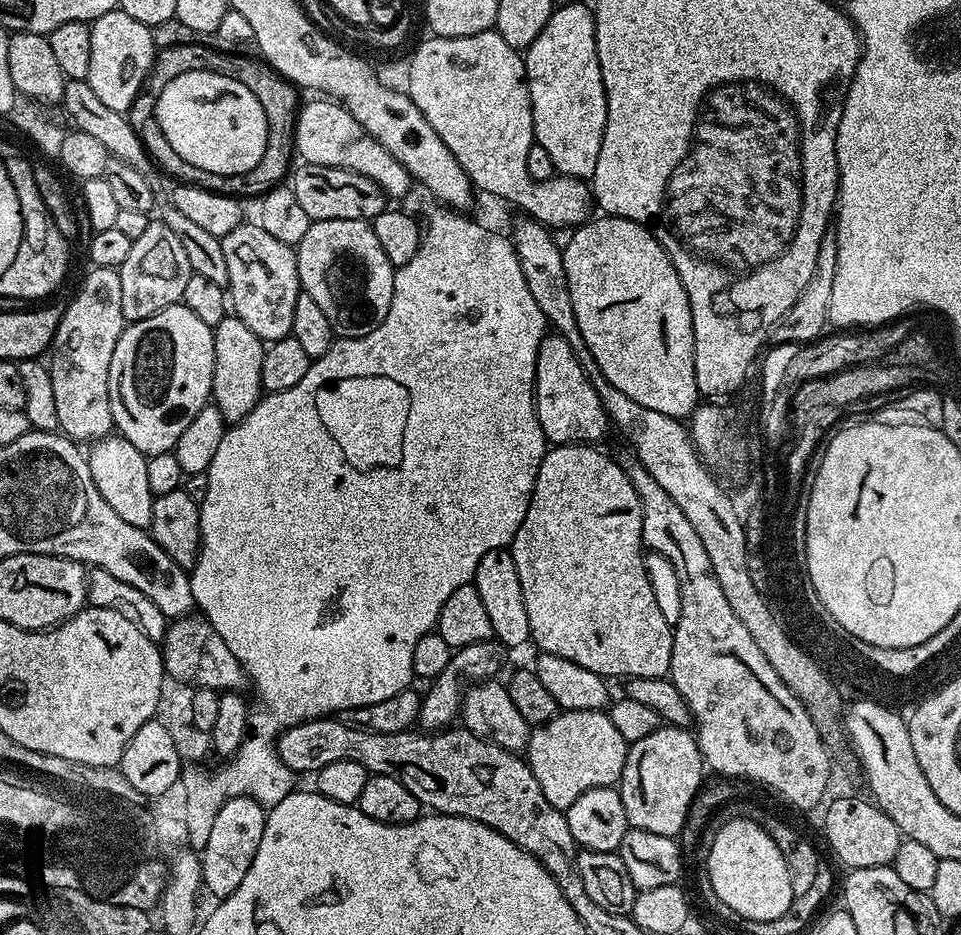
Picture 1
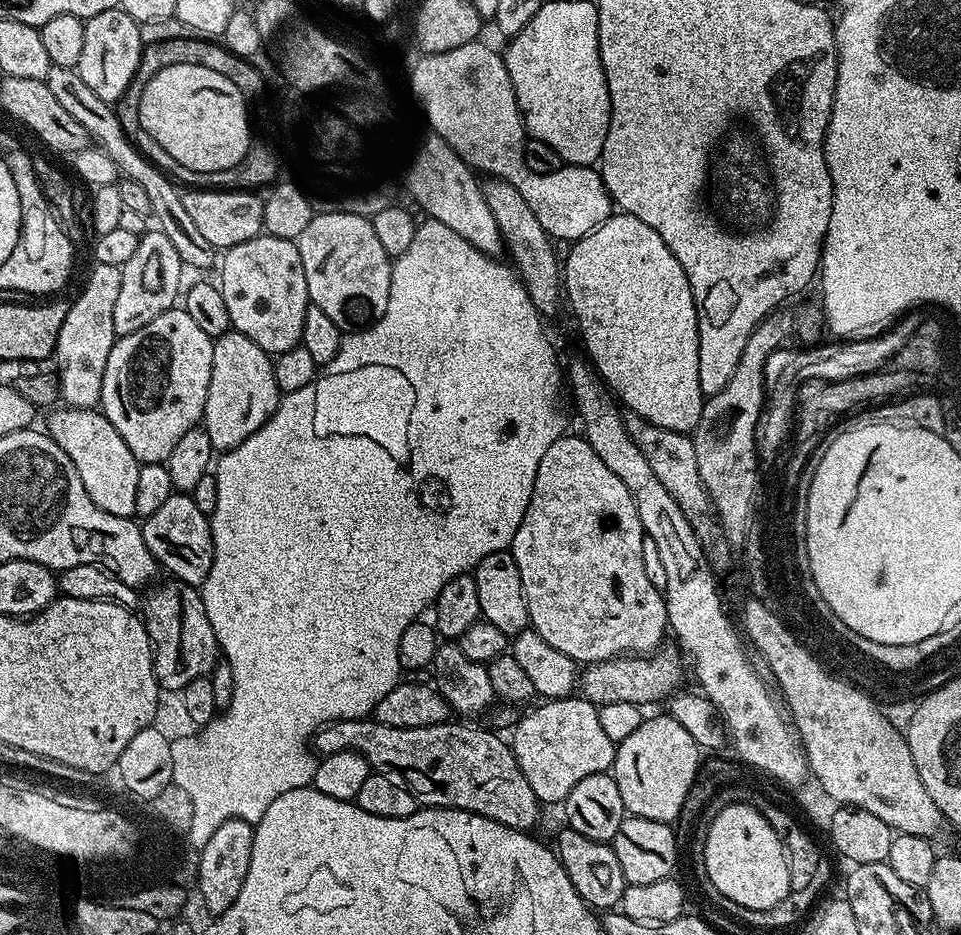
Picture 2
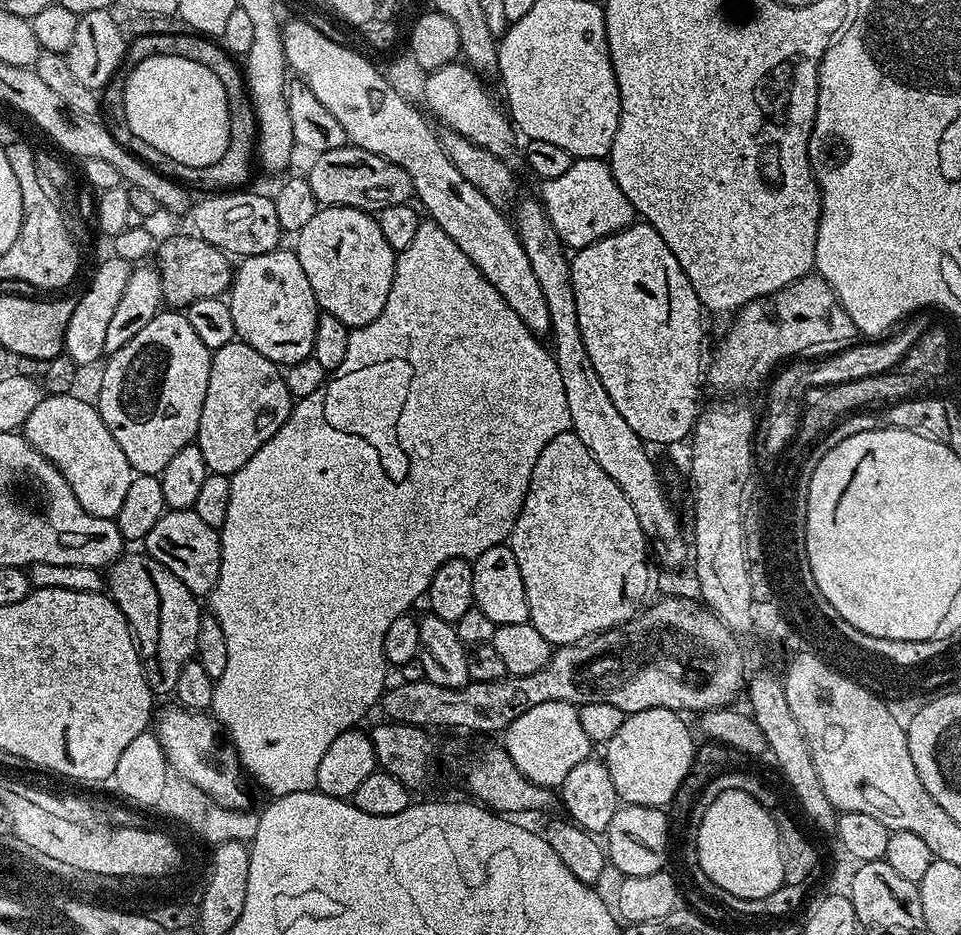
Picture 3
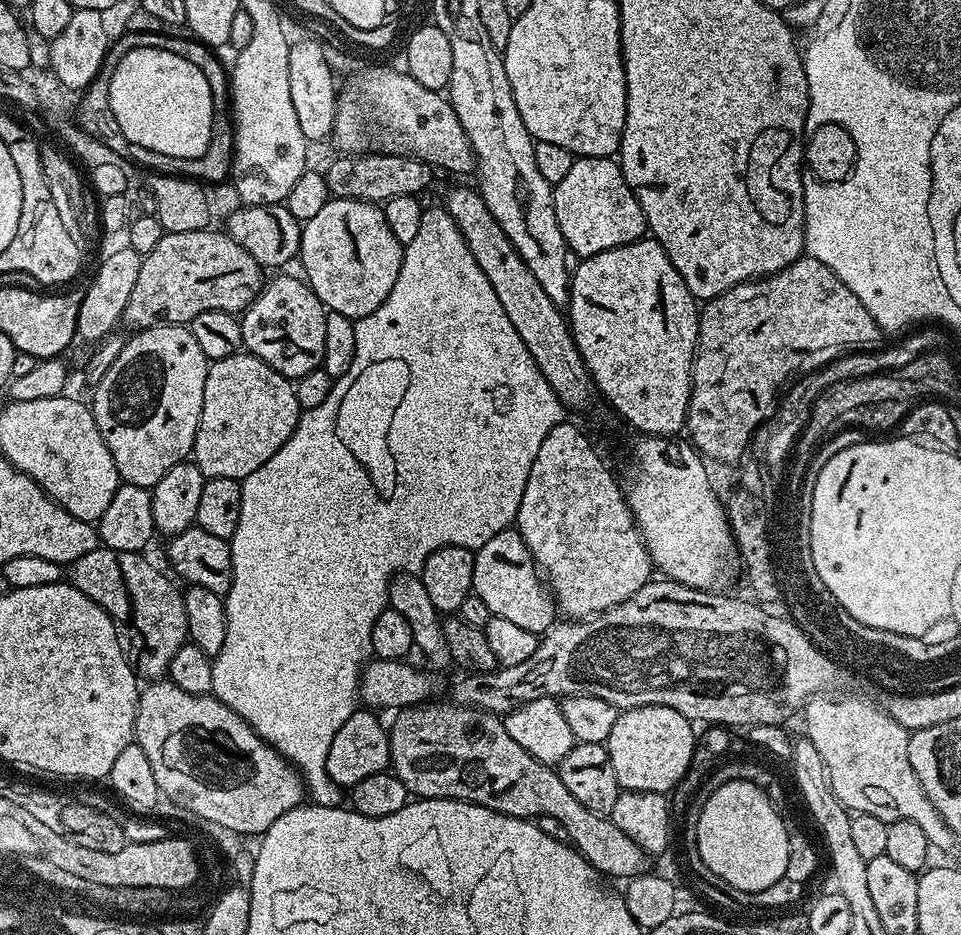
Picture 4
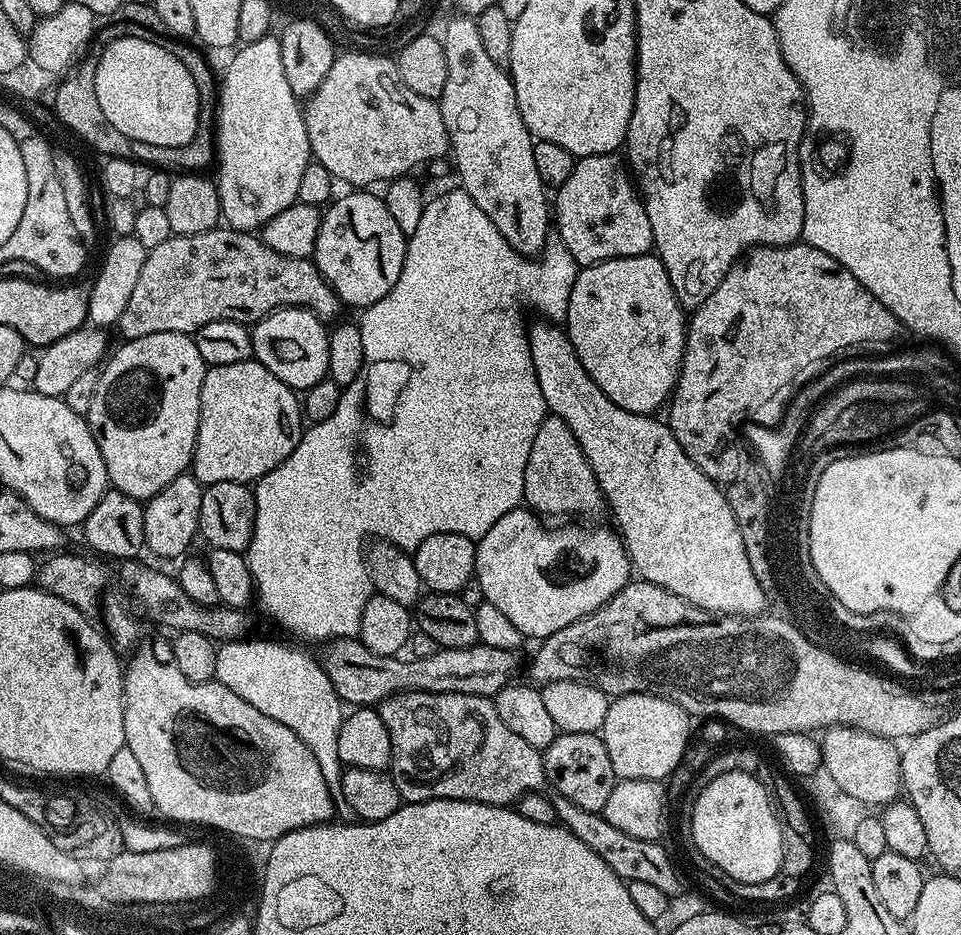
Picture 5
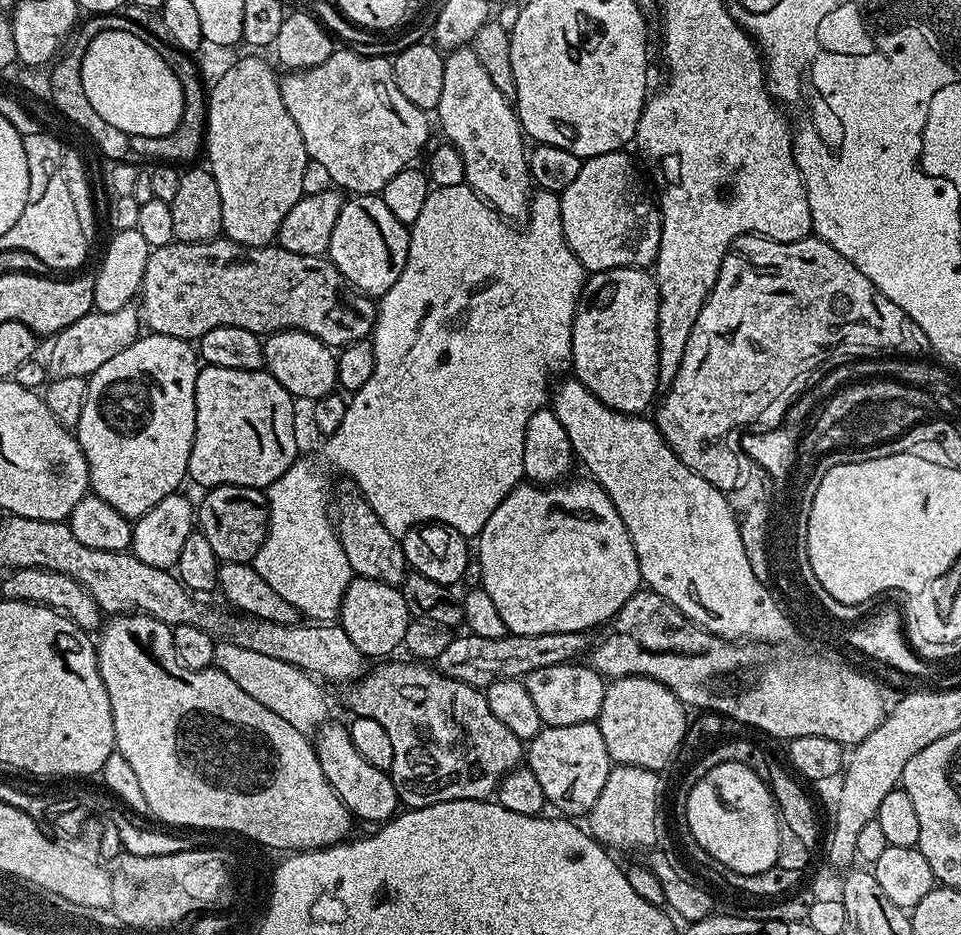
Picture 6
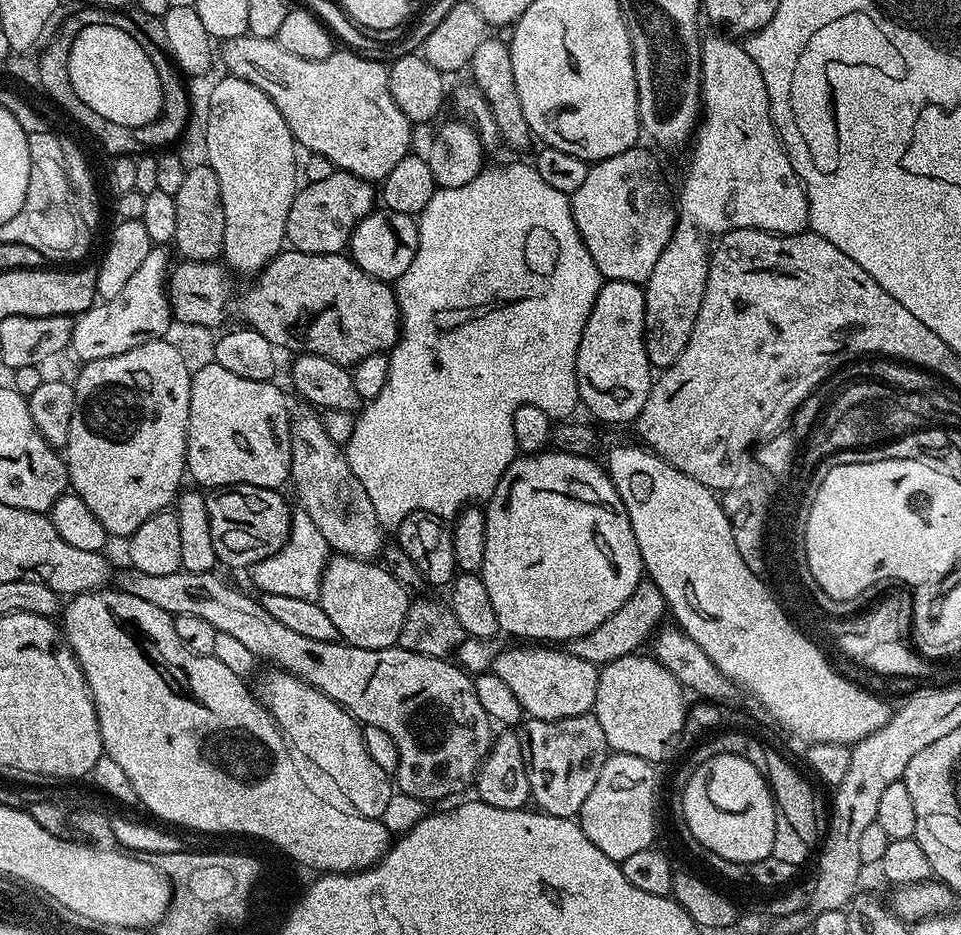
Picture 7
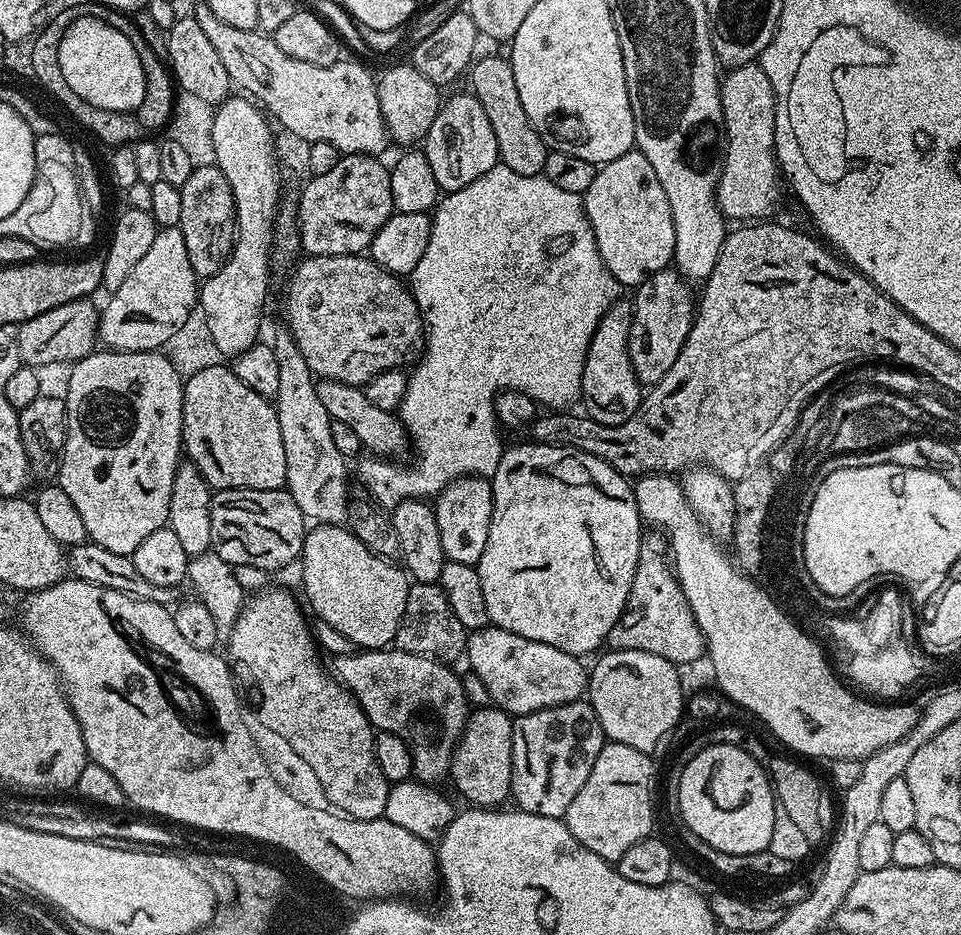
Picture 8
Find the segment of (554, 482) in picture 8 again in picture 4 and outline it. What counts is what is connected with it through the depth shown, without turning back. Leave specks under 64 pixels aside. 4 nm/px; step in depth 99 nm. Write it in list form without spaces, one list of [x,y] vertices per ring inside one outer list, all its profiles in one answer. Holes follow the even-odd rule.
[[[515,527],[494,534],[484,548],[475,549],[475,554],[472,590],[478,598],[482,598],[482,602],[486,602],[491,615],[506,618],[522,626],[522,630],[537,634],[547,632],[558,616],[556,602],[552,599],[551,591],[538,579],[536,563]]]

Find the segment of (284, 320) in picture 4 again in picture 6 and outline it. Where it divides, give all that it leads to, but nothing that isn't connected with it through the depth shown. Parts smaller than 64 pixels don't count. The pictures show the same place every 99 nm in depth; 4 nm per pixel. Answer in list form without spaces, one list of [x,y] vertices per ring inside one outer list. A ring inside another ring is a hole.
[[[287,328],[285,332],[273,332],[263,341],[264,368],[297,401],[311,402],[337,391],[337,353],[305,332]]]

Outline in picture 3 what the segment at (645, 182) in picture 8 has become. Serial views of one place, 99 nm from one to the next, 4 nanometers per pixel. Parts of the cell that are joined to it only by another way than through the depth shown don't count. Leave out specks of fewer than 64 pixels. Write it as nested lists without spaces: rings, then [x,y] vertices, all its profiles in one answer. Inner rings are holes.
[[[573,159],[570,170],[566,170],[562,178],[543,181],[539,186],[538,199],[544,205],[554,230],[558,230],[560,240],[569,249],[590,246],[610,234],[629,228],[637,219],[630,198],[622,194],[622,186],[618,186],[614,178],[611,163],[603,159]]]

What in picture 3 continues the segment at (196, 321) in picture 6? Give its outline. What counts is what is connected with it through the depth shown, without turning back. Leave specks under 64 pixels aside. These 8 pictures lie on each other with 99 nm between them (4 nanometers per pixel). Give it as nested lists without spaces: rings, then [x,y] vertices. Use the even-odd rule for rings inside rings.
[[[195,234],[172,236],[161,248],[159,245],[158,256],[159,252],[158,271],[164,291],[164,304],[173,309],[187,309],[188,305],[202,298],[223,297],[232,287],[233,261],[220,248],[210,246],[210,242],[201,240]]]

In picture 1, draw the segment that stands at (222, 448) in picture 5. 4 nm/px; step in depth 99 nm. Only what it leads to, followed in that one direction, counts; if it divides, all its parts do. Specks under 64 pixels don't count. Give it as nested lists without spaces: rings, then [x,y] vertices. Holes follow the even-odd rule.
[[[234,314],[225,315],[222,322],[218,322],[218,326],[212,333],[214,338],[214,378],[212,379],[212,395],[215,407],[220,409],[222,418],[226,422],[235,422],[246,418],[246,414],[250,414],[250,410],[254,410],[254,406],[260,401],[262,395],[262,358],[266,347],[265,341],[258,338],[258,334],[254,334],[254,330],[250,330],[250,326],[246,326],[246,322],[242,322]]]

